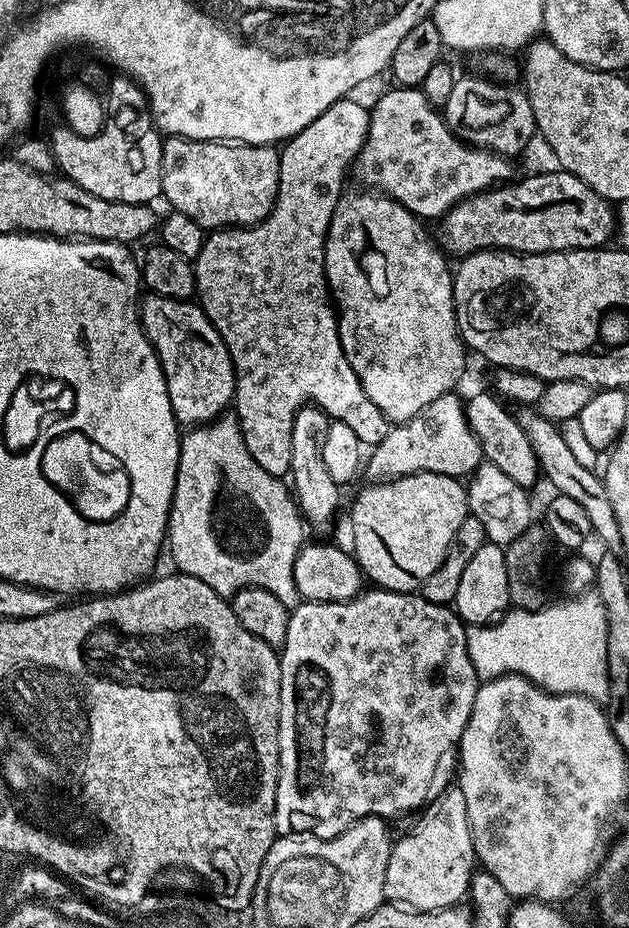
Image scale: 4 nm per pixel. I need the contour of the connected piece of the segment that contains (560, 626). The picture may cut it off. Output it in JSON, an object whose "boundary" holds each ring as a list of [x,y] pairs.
{"boundary":[[[594,590],[565,599],[537,612],[509,610],[493,623],[469,627],[466,646],[481,681],[515,674],[525,676],[546,692],[585,696],[596,704],[607,705],[612,686],[608,683],[606,606]]]}

